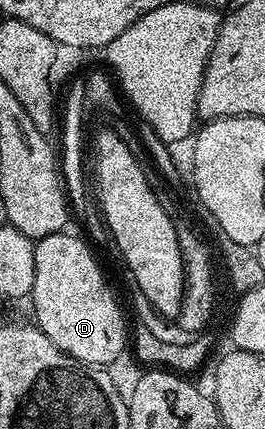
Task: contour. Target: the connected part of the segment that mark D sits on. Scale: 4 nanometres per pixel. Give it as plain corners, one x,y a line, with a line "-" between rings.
67,233
50,234
35,242
35,275
29,295
29,303
35,309
33,322
70,358
75,358
86,366
106,368
119,353
128,349
129,322
127,326
122,312
119,311
118,300
111,295
111,290
103,279
103,270
99,267
94,252
77,235

